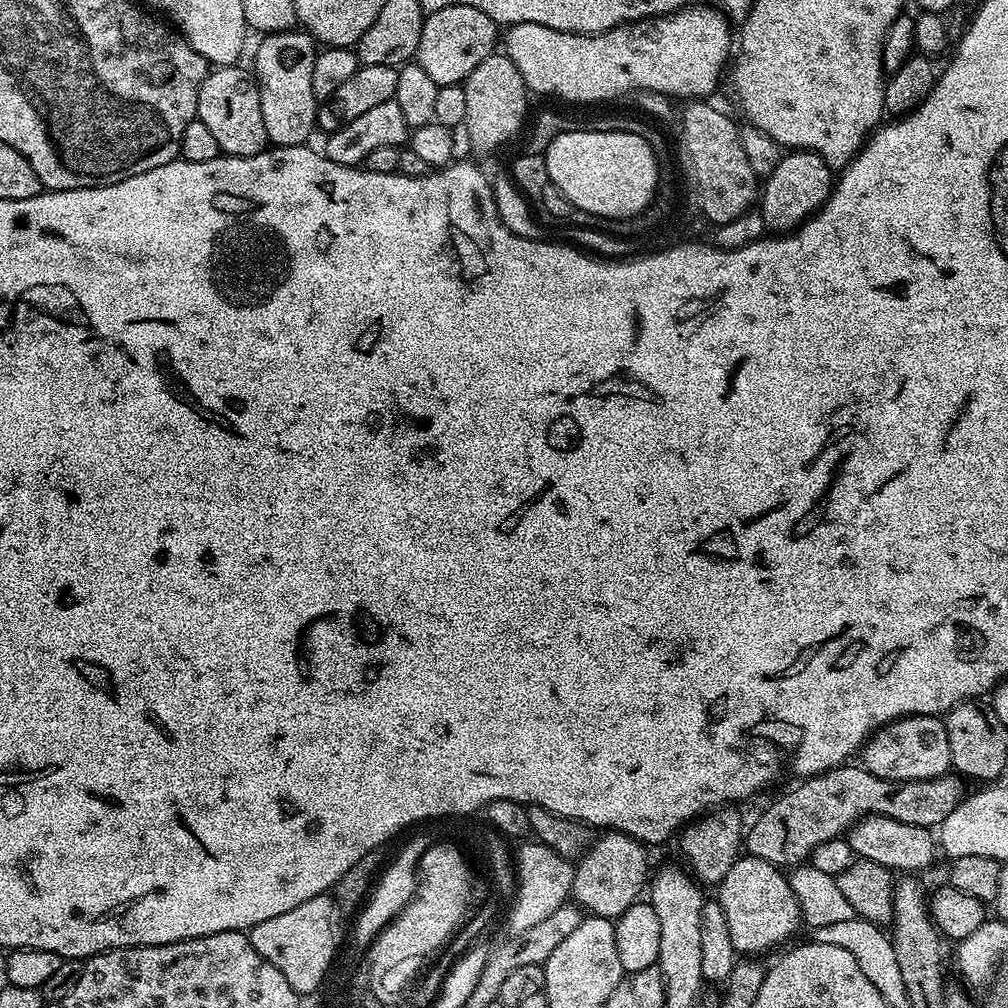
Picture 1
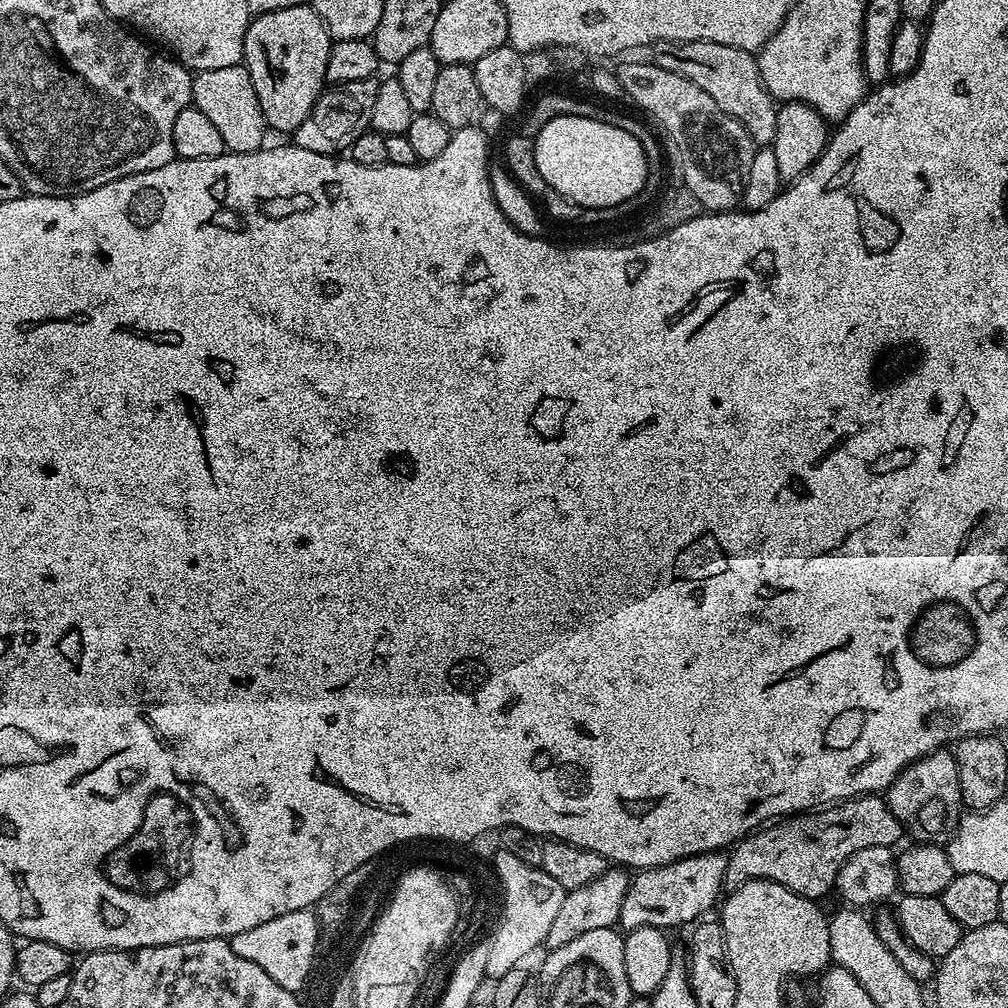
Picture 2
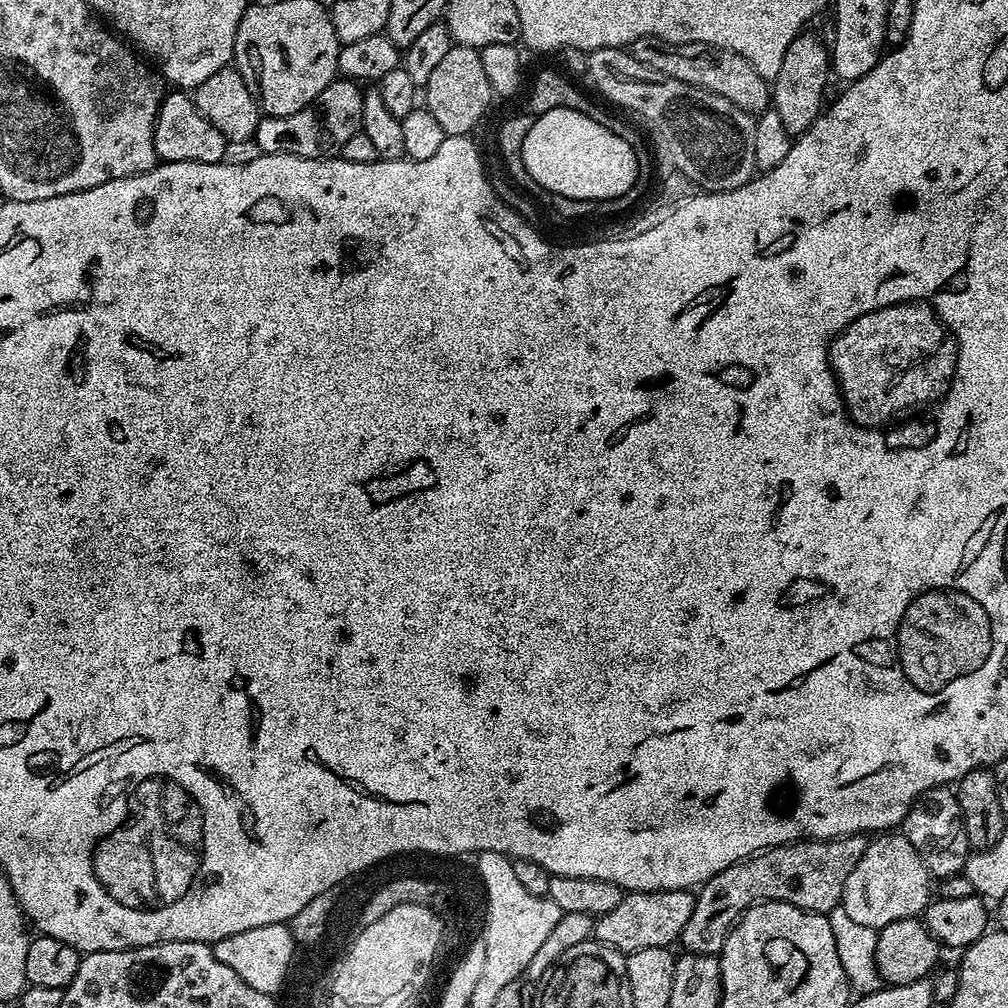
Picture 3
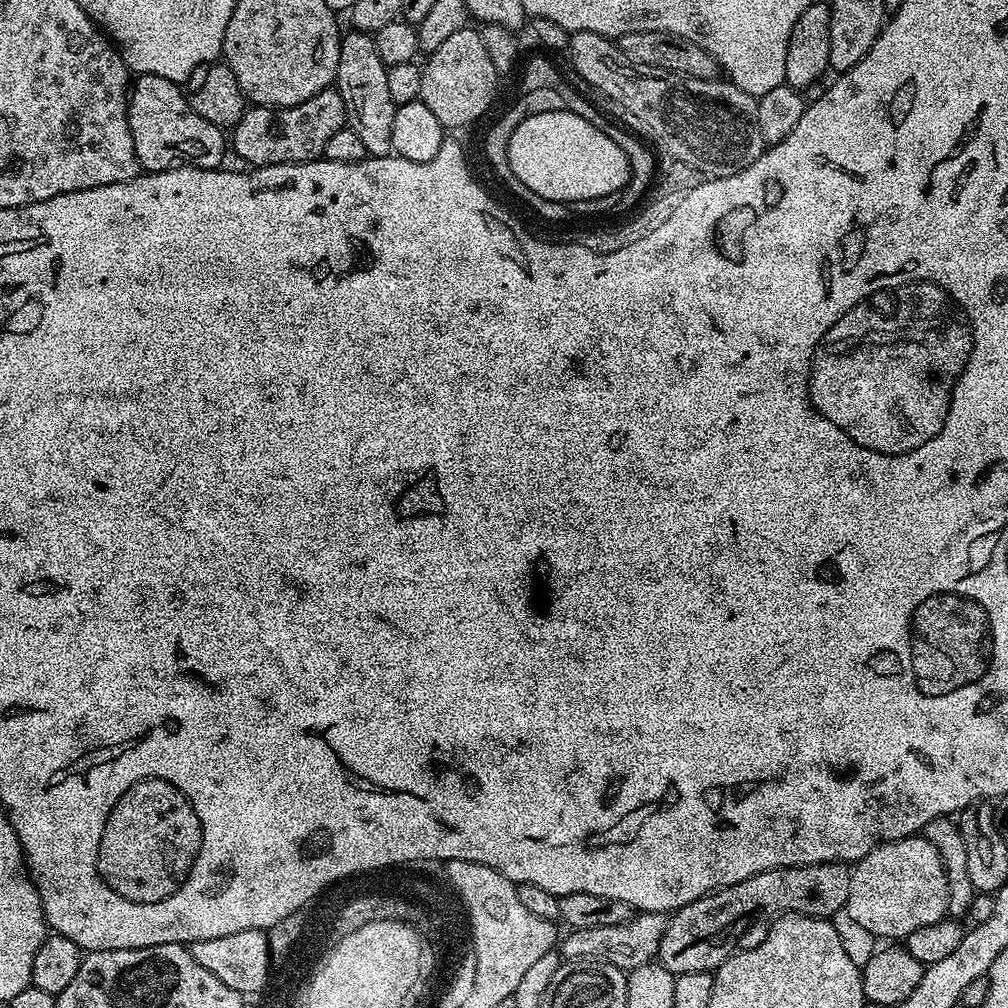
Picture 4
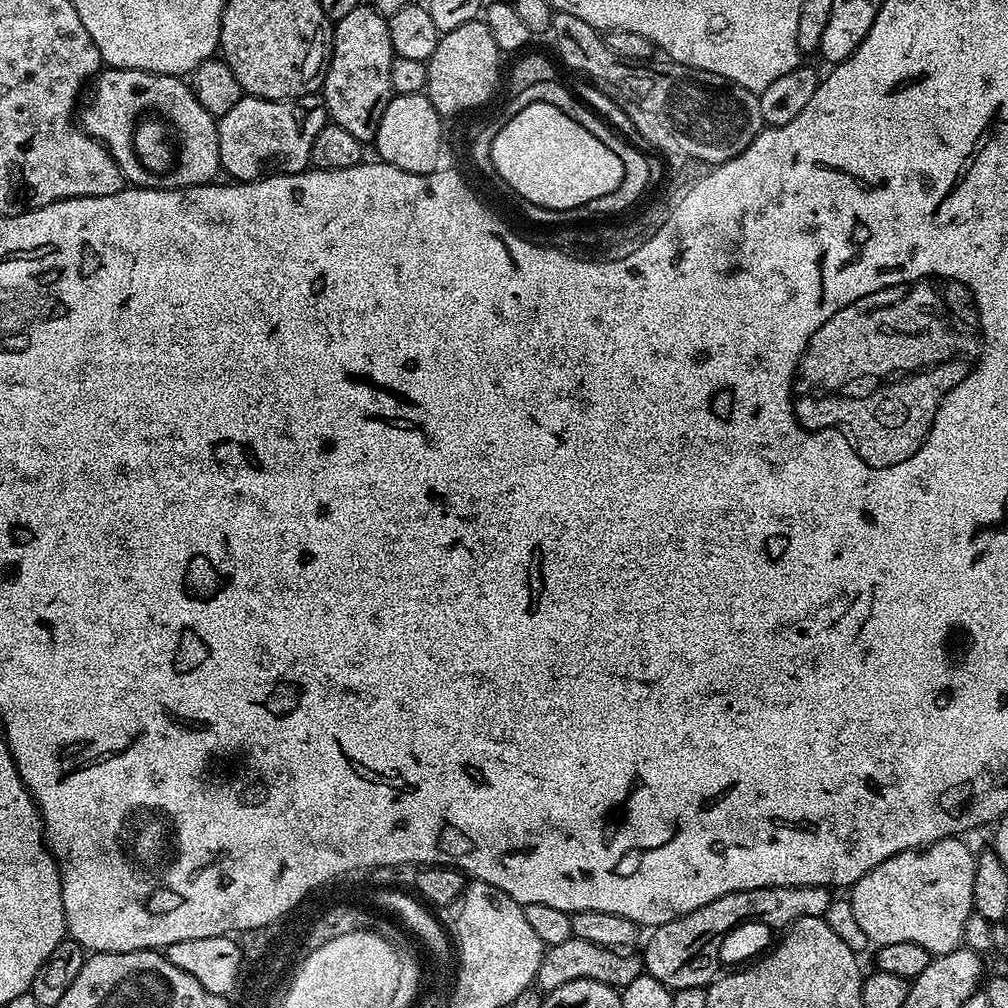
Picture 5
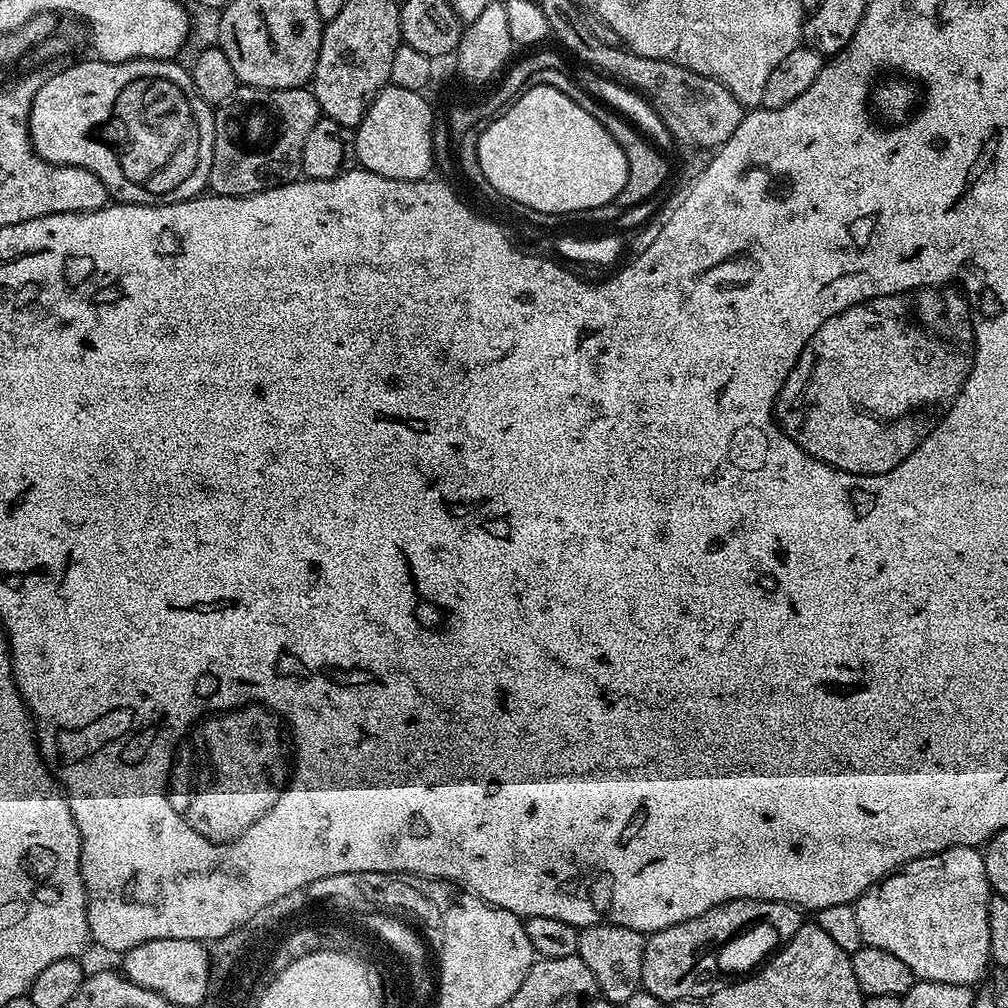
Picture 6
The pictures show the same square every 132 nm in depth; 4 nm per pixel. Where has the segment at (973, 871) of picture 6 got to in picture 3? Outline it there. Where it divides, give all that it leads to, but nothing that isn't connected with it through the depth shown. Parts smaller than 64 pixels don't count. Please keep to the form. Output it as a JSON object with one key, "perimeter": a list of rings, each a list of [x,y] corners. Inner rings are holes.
{"perimeter":[[[880,834],[869,843],[866,854],[858,858],[858,866],[850,870],[840,902],[854,922],[879,930],[890,922],[923,913],[930,903],[928,880],[930,873],[924,859],[903,834]]]}

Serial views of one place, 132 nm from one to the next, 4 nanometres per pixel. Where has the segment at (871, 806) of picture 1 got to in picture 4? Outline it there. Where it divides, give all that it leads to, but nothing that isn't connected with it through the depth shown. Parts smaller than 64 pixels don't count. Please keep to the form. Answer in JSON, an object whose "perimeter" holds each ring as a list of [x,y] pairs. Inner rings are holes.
{"perimeter":[[[841,862],[775,868],[754,874],[734,886],[717,888],[671,913],[666,934],[662,934],[658,962],[675,977],[695,972],[715,973],[730,955],[728,943],[759,920],[767,921],[781,914],[831,918],[845,911],[851,881],[849,865]]]}

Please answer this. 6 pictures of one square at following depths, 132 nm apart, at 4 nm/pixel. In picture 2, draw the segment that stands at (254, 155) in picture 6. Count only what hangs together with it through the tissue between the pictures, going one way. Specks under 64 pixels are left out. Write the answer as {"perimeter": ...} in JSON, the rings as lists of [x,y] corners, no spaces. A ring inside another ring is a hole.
{"perimeter":[[[362,78],[362,82],[342,82],[325,87],[316,105],[310,110],[306,122],[298,126],[294,133],[295,147],[314,150],[314,154],[336,156],[347,153],[348,147],[364,132],[372,128],[374,102],[380,93],[380,80]]]}

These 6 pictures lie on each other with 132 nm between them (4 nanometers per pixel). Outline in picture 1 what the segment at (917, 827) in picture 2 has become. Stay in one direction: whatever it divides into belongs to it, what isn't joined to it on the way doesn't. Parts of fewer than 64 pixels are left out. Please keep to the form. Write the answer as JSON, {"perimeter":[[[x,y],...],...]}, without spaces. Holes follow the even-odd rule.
{"perimeter":[[[903,716],[893,724],[885,724],[873,732],[862,749],[862,767],[878,778],[891,780],[893,784],[905,784],[915,780],[936,780],[939,776],[949,775],[952,768],[950,758],[950,738],[943,719],[938,716]]]}

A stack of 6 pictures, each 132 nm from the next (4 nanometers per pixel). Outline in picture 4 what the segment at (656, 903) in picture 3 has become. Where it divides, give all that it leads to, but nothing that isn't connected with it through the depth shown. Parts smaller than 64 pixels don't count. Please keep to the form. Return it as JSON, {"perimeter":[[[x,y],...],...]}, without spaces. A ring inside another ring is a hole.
{"perimeter":[[[641,912],[633,914],[626,922],[622,922],[618,926],[594,926],[593,928],[573,928],[567,934],[568,937],[561,939],[558,944],[558,951],[565,961],[570,960],[605,960],[614,966],[631,970],[642,966],[643,964],[651,964],[660,955],[660,943],[662,942],[662,934],[666,934],[666,926],[669,917],[662,912]]]}

